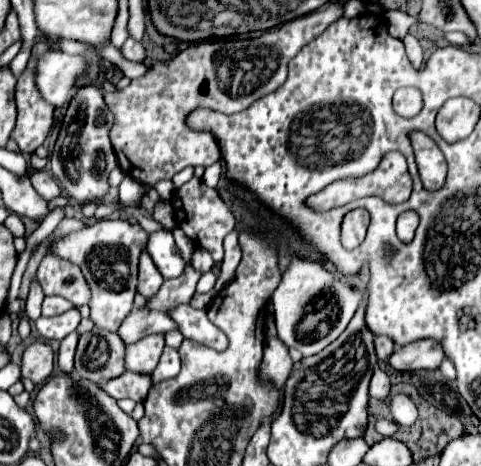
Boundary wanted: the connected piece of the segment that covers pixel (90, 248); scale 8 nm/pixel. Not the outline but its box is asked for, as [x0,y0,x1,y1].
[48,218,150,332]

